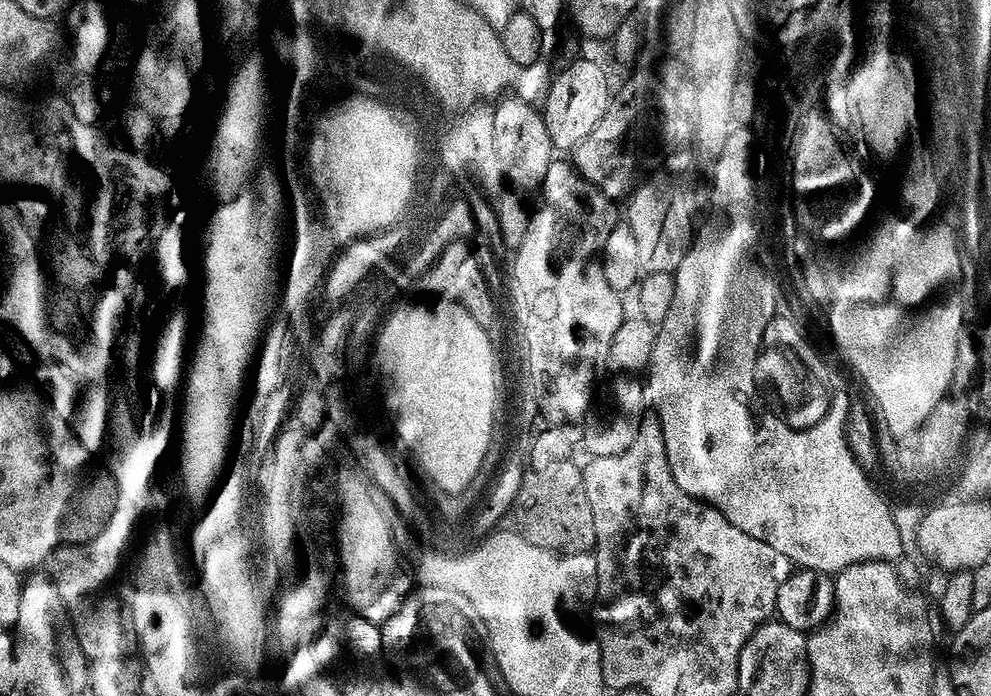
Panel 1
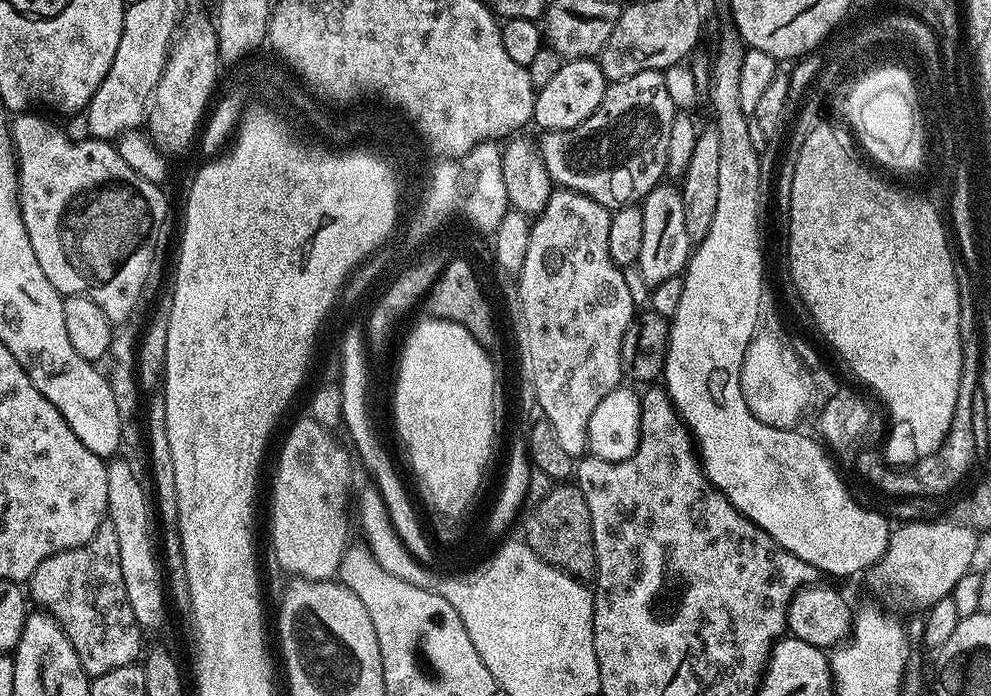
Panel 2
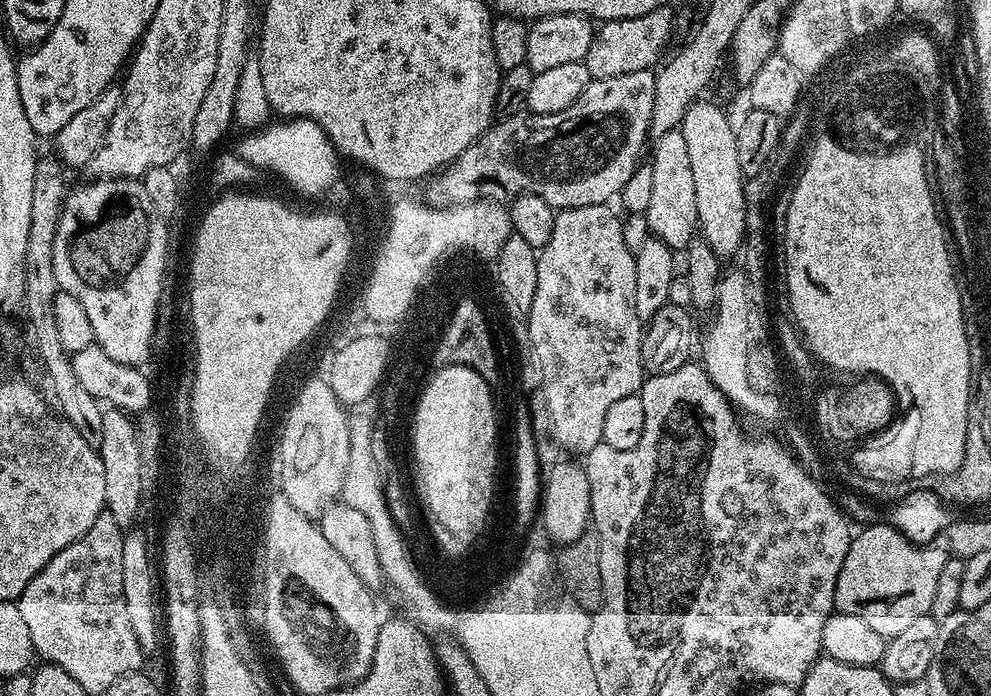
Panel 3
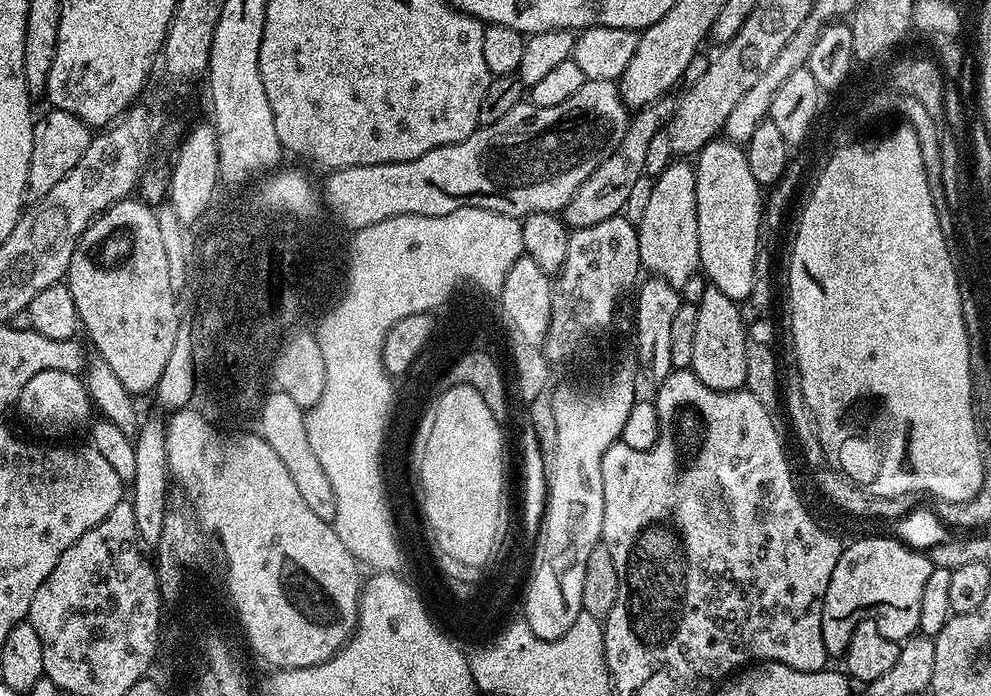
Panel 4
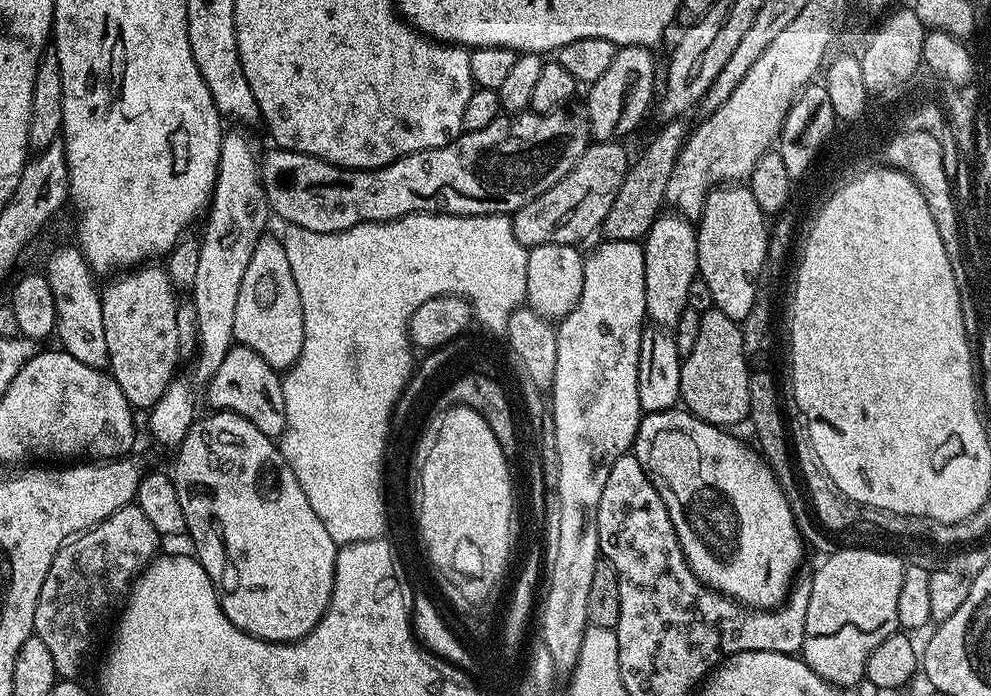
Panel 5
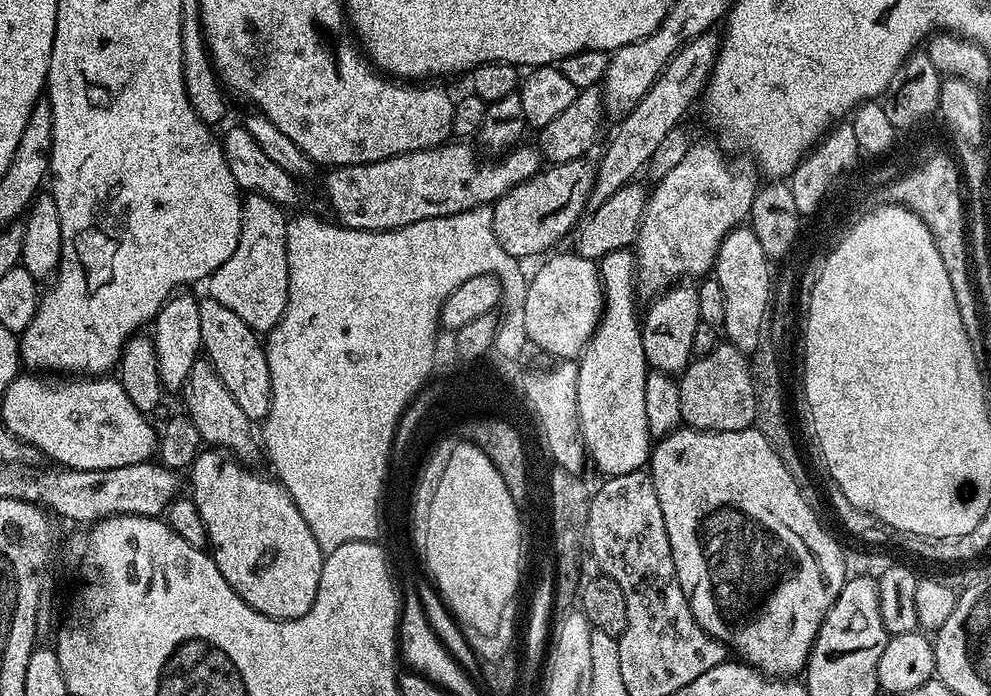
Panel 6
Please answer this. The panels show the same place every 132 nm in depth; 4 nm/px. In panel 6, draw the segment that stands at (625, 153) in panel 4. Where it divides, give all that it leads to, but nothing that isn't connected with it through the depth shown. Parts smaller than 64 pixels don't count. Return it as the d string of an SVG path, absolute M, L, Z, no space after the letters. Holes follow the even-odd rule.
M581 158L545 167L526 182L502 194L502 198L491 205L494 238L498 238L498 246L502 246L506 254L517 258L543 257L557 247L555 244L572 227L573 231L581 223L596 178L596 168L586 161L587 159Z

